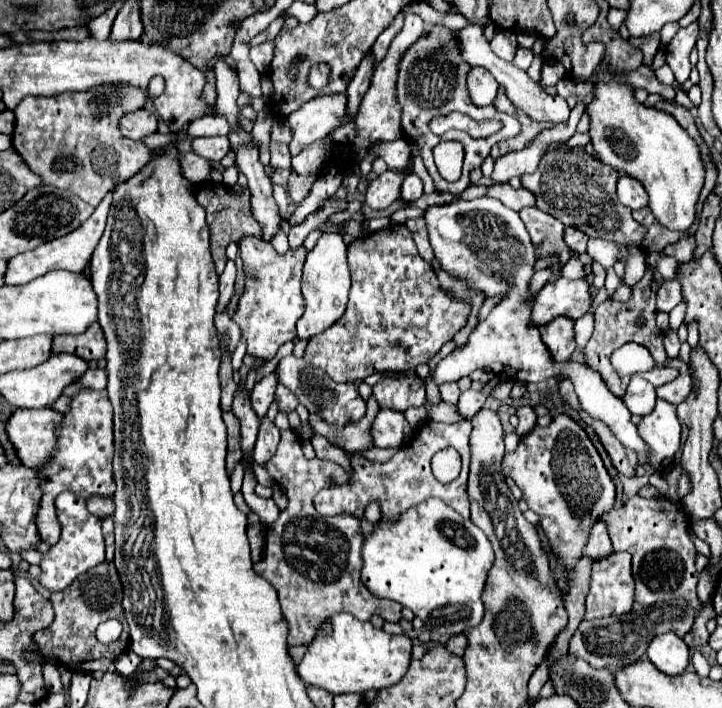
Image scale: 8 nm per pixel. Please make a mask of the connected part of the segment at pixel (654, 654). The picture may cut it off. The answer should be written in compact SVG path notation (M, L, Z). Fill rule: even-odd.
M659 634L651 640L647 648L647 658L663 674L677 676L689 664L689 648L677 634Z

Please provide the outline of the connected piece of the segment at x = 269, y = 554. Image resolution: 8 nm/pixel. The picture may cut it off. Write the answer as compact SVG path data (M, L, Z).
M283 430L277 452L263 464L269 476L283 486L287 508L267 528L263 558L253 570L271 582L279 594L281 610L289 622L289 646L309 644L327 616L337 612L353 614L357 620L371 620L373 614L387 622L401 620L401 606L391 600L377 600L359 580L363 532L359 518L351 514L321 516L313 508L313 498L321 488L343 484L349 474L331 460L305 460L302 439L295 430Z

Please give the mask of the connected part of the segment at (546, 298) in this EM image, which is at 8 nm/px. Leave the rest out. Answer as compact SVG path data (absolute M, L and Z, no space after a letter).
M563 276L547 282L533 300L531 324L535 328L549 324L557 316L567 316L571 320L581 318L591 308L589 302L589 282L585 280L565 280Z

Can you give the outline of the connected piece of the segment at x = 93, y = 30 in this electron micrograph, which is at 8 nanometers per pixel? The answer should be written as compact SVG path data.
M115 4L111 10L103 12L95 20L89 20L89 24L87 24L89 38L93 38L93 40L107 40L109 38L109 28L111 28L117 12L119 12L119 4Z

